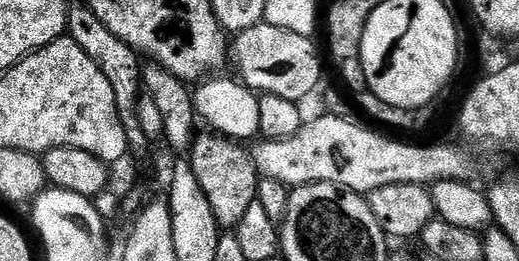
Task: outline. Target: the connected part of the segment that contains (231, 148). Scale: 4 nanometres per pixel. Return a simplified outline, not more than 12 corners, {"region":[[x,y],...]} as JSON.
{"region":[[194,137],[187,164],[218,224],[235,226],[258,199],[248,147]]}

